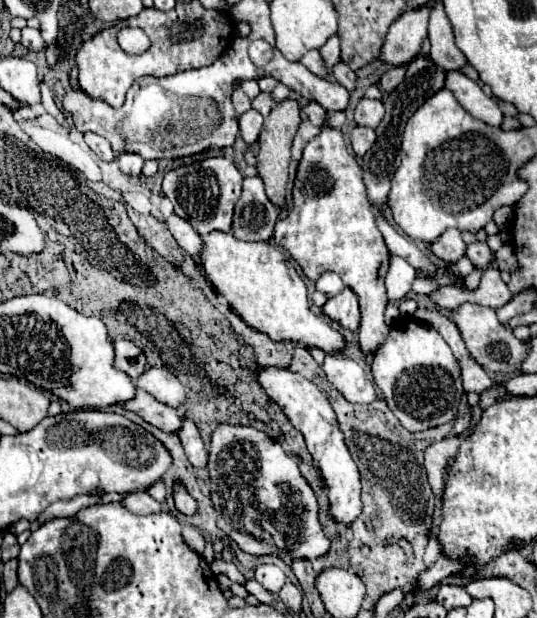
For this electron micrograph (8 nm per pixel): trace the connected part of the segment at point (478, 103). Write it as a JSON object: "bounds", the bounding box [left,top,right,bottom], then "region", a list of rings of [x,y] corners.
{"bounds":[446,71,502,125],"region":[[[450,71],[446,75],[446,89],[450,89],[454,93],[454,97],[462,103],[462,107],[476,119],[488,123],[488,125],[502,125],[502,111],[498,107],[498,103],[488,97],[480,85],[472,79],[468,79],[466,75],[462,73],[456,73],[456,71]]]}

